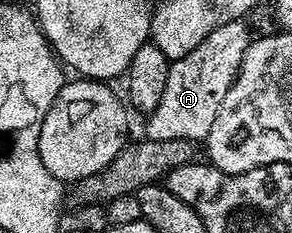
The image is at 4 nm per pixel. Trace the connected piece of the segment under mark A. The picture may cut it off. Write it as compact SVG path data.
M243 18L224 19L208 34L205 42L197 46L197 50L189 50L189 54L180 60L171 61L161 102L157 102L155 111L146 117L146 139L206 141L209 130L213 130L213 118L217 118L221 102L225 102L225 94L229 94L229 86L233 86L245 58L245 50L253 39L247 22Z

